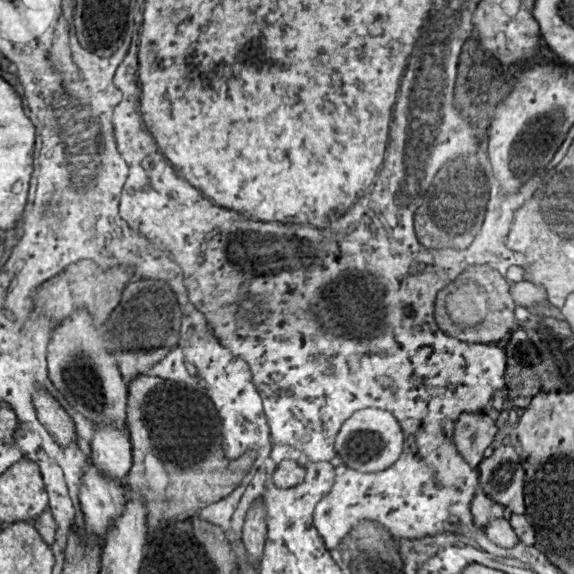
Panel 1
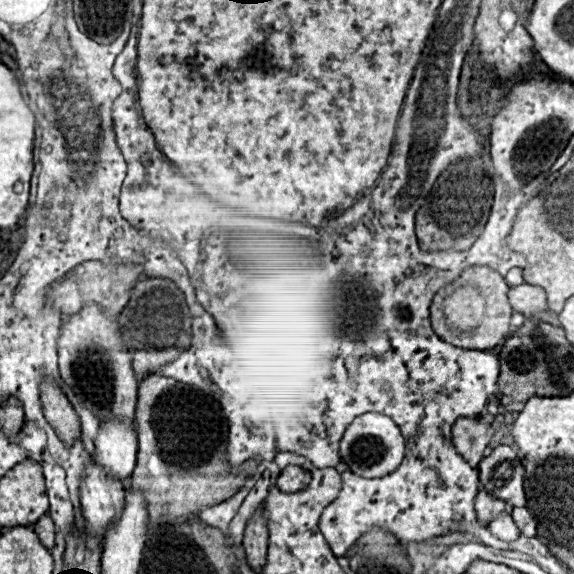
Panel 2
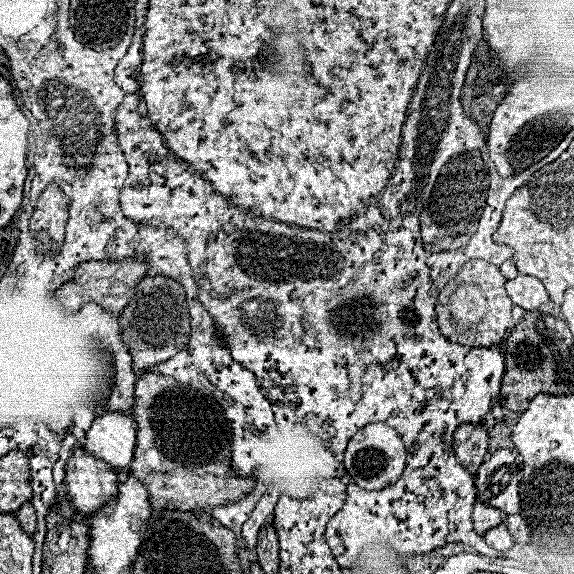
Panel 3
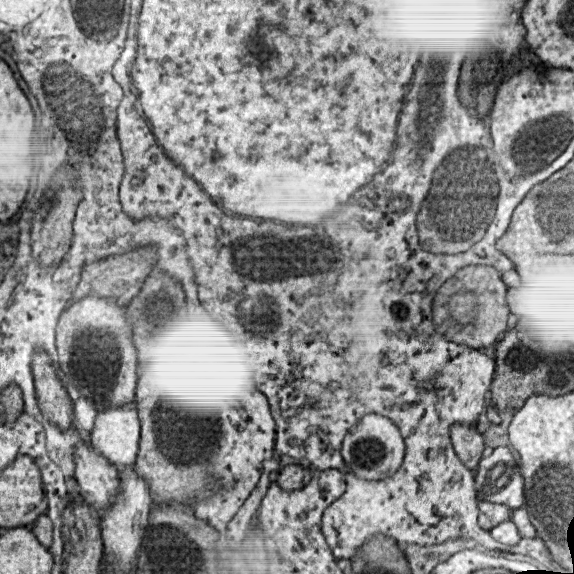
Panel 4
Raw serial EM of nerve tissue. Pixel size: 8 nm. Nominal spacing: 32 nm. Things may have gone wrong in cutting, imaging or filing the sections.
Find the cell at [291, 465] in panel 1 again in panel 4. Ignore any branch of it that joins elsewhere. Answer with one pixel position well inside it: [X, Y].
[292, 477]

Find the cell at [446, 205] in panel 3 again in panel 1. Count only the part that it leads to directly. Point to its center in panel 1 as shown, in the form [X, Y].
[455, 209]

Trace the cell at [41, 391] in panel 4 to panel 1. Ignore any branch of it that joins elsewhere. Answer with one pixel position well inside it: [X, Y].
[62, 430]

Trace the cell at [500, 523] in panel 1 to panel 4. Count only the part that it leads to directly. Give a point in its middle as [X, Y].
[507, 534]

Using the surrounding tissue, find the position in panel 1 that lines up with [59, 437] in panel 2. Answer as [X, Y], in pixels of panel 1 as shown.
[53, 438]

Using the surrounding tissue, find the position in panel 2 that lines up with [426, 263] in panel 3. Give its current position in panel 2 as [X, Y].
[421, 262]

